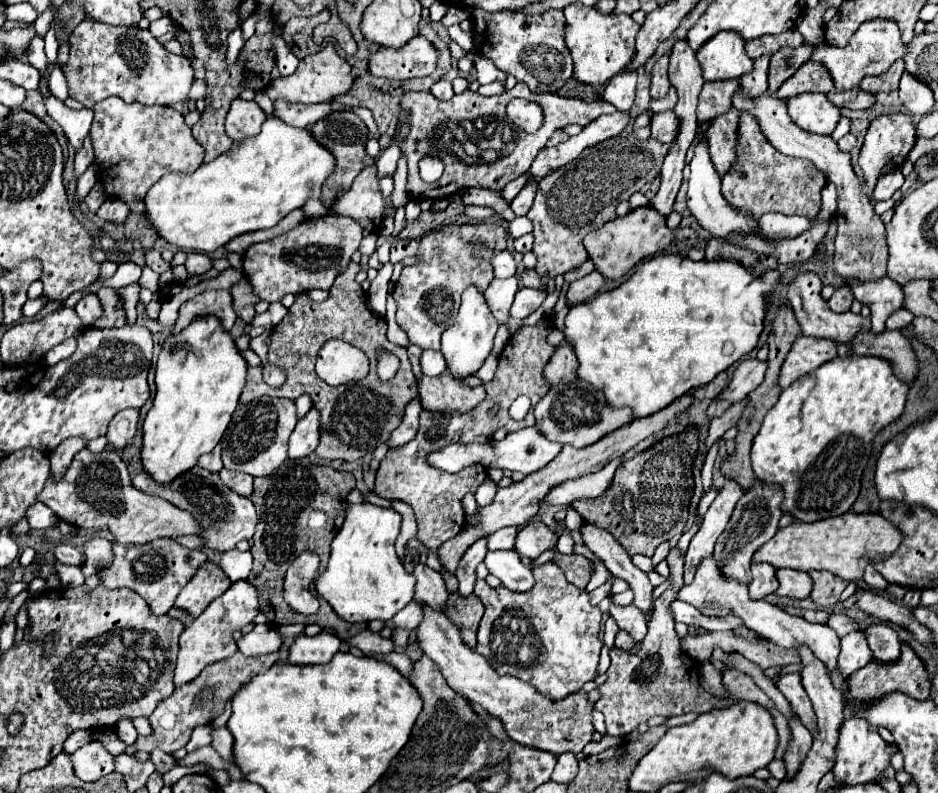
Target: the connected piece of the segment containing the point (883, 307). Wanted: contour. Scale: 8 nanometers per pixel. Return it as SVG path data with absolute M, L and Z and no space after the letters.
M881 278L875 282L845 282L851 286L855 298L871 308L871 330L877 334L885 328L885 320L895 310L903 308L903 288L891 278Z

